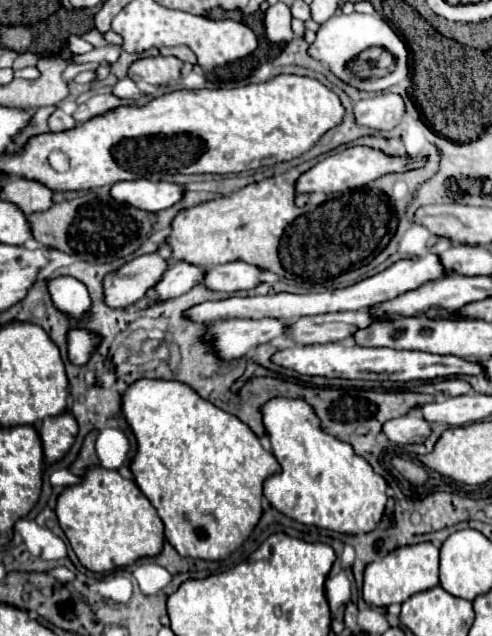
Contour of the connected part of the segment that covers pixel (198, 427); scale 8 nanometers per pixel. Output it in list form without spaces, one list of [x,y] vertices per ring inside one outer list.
[[[137,379],[135,383],[131,383],[123,395],[121,395],[121,415],[127,421],[129,429],[135,435],[137,441],[137,451],[135,457],[131,461],[131,473],[135,477],[137,487],[143,491],[143,495],[153,503],[153,507],[159,511],[159,517],[165,525],[165,539],[175,547],[175,551],[183,557],[193,557],[193,559],[207,559],[207,561],[217,561],[217,559],[225,559],[229,557],[245,539],[247,535],[253,531],[253,527],[257,525],[259,517],[261,517],[261,497],[263,497],[263,481],[279,471],[279,463],[273,457],[271,451],[263,449],[263,445],[259,443],[257,435],[243,425],[243,421],[239,421],[235,415],[215,407],[211,401],[203,399],[191,385],[181,383],[181,381],[167,381],[167,379]]]

